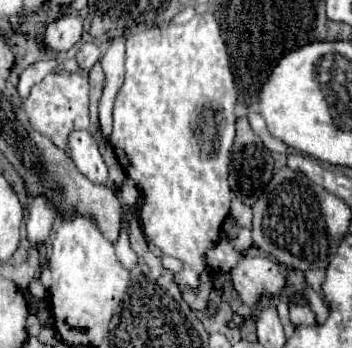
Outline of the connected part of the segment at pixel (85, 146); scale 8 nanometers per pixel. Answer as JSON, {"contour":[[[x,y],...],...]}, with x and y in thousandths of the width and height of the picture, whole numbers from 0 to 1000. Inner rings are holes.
{"contour":[[[207,376],[196,388],[196,440],[219,486],[264,526],[304,526],[304,474],[276,428],[270,399],[247,376]]]}

